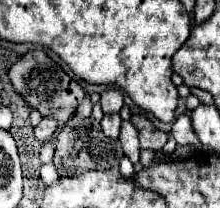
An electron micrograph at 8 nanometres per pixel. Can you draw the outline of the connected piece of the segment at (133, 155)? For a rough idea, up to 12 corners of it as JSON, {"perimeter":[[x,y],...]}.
{"perimeter":[[123,121],[119,141],[133,163],[139,161],[137,129]]}

